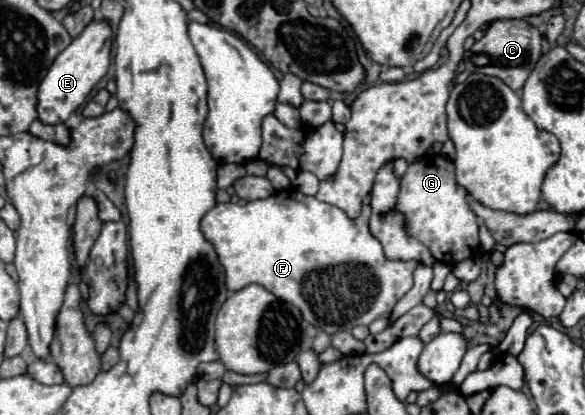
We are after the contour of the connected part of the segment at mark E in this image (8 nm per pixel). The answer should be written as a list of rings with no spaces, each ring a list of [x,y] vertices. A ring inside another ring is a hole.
[[[93,21],[85,31],[73,39],[73,43],[61,51],[51,63],[47,75],[39,83],[37,113],[45,125],[65,123],[67,117],[85,103],[91,89],[101,81],[111,63],[111,27],[105,21]]]

